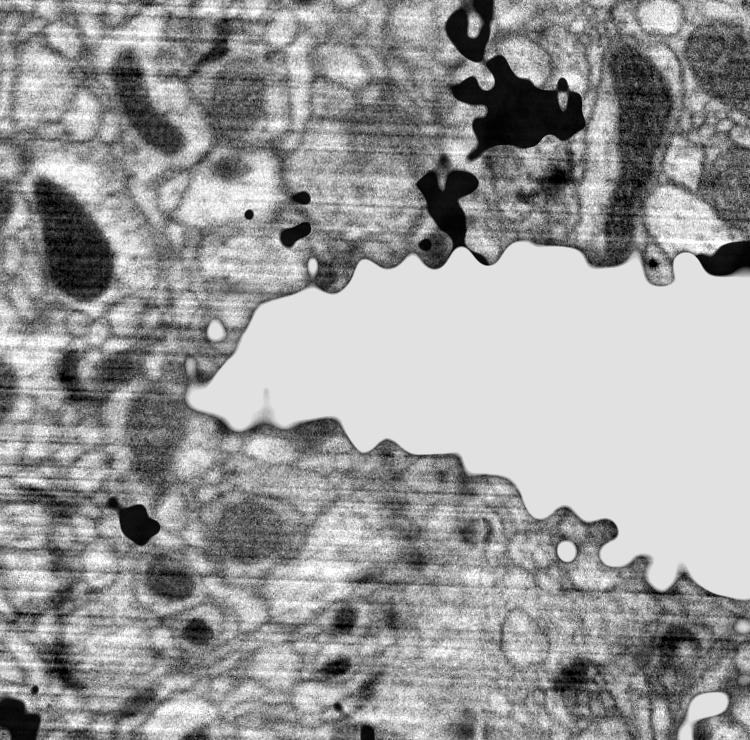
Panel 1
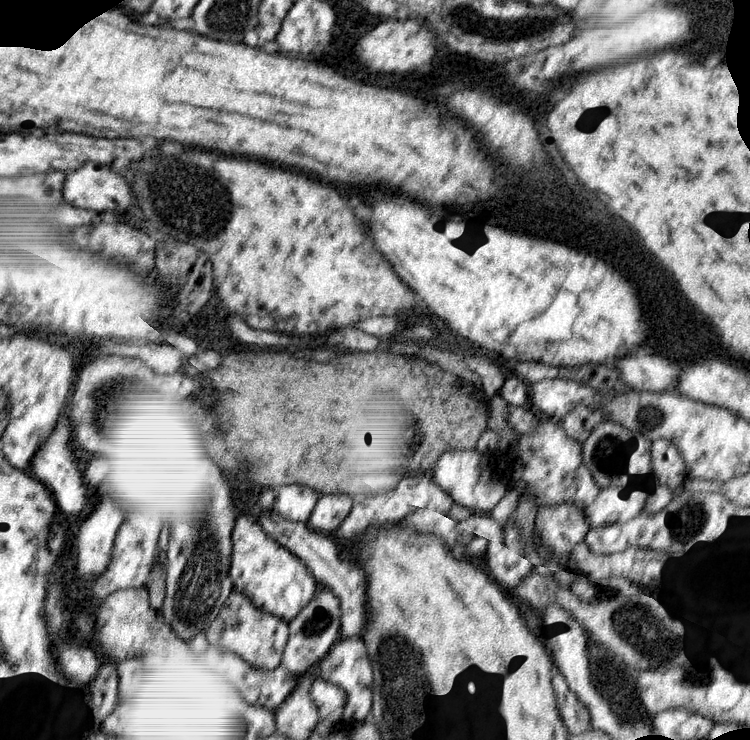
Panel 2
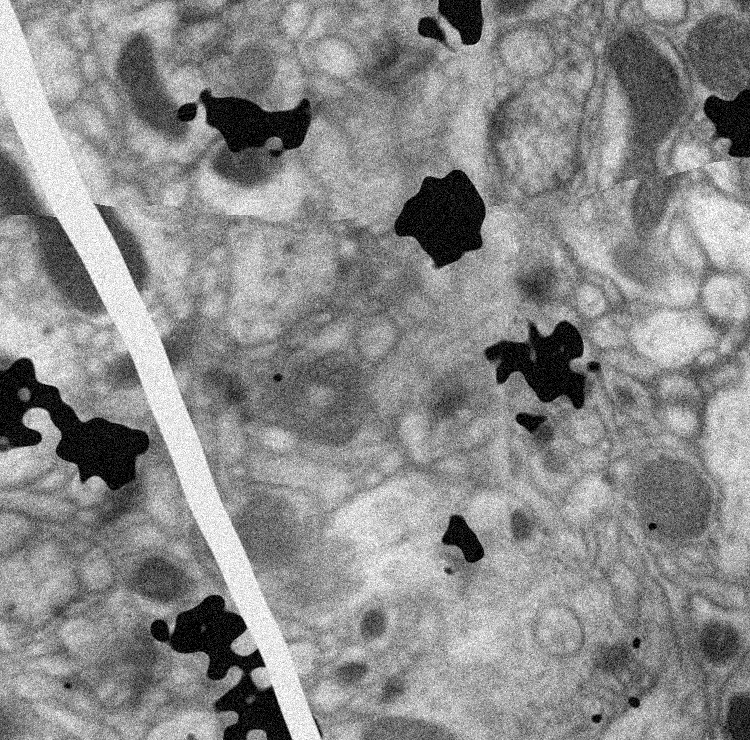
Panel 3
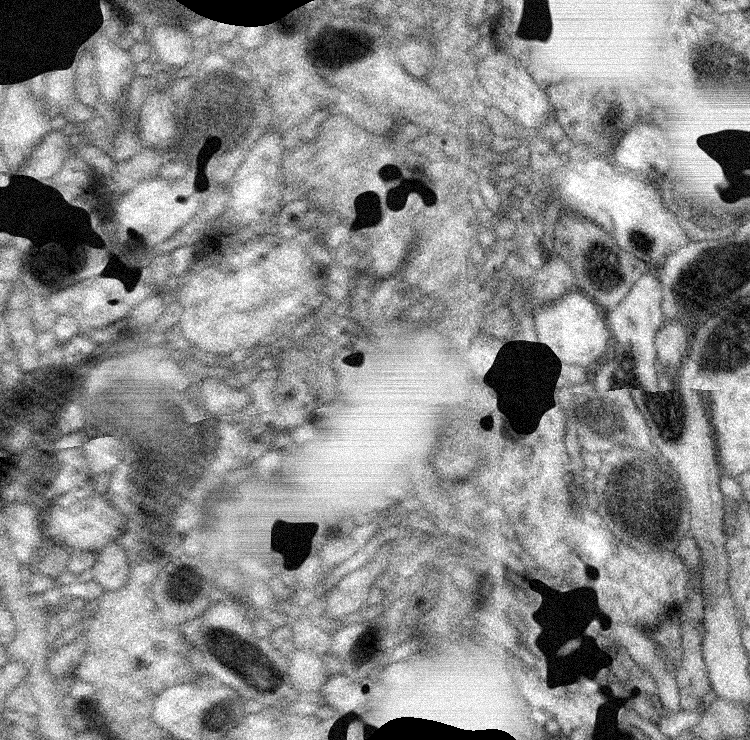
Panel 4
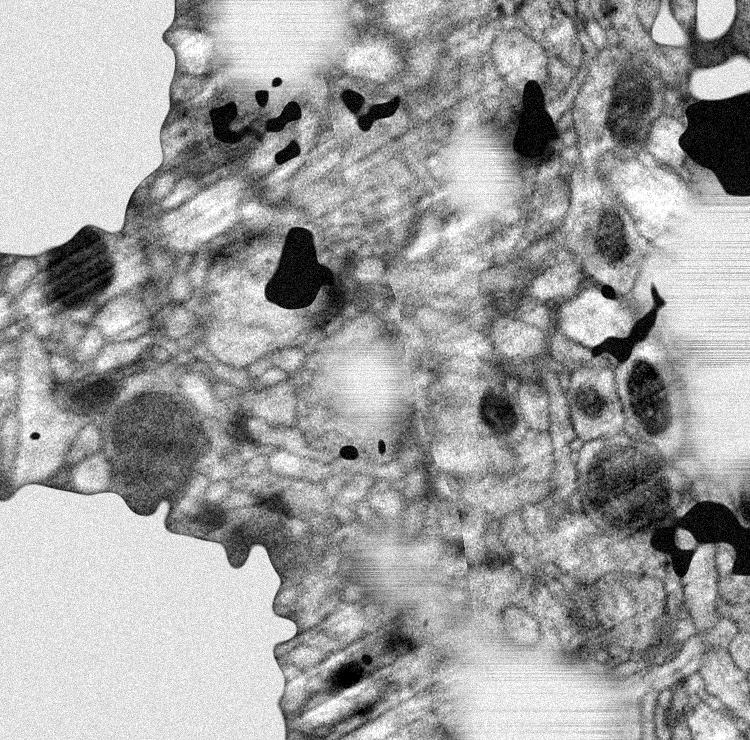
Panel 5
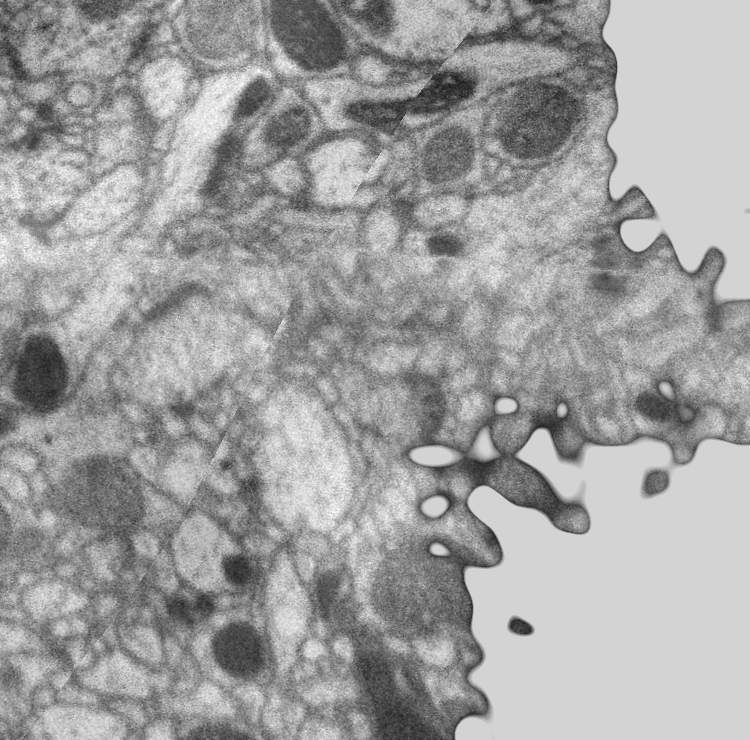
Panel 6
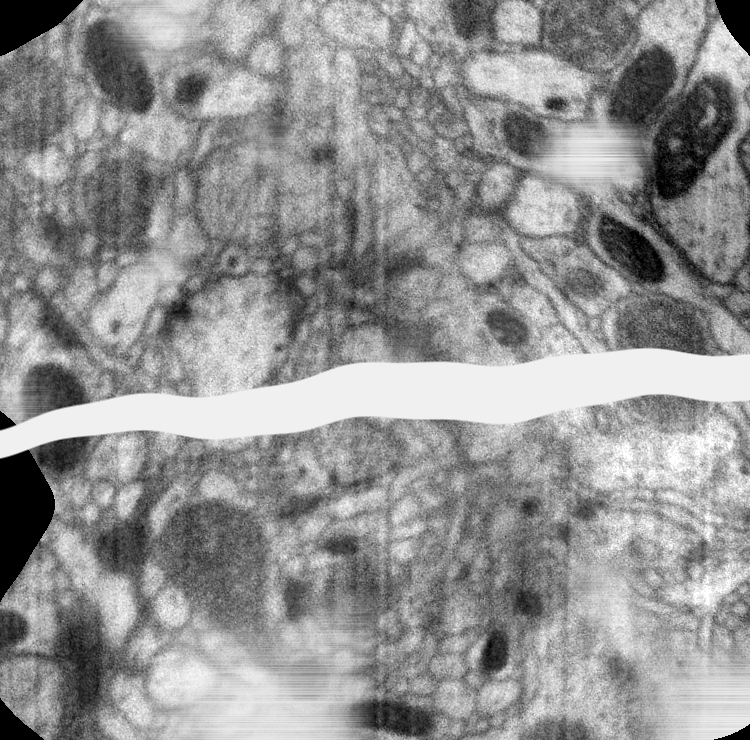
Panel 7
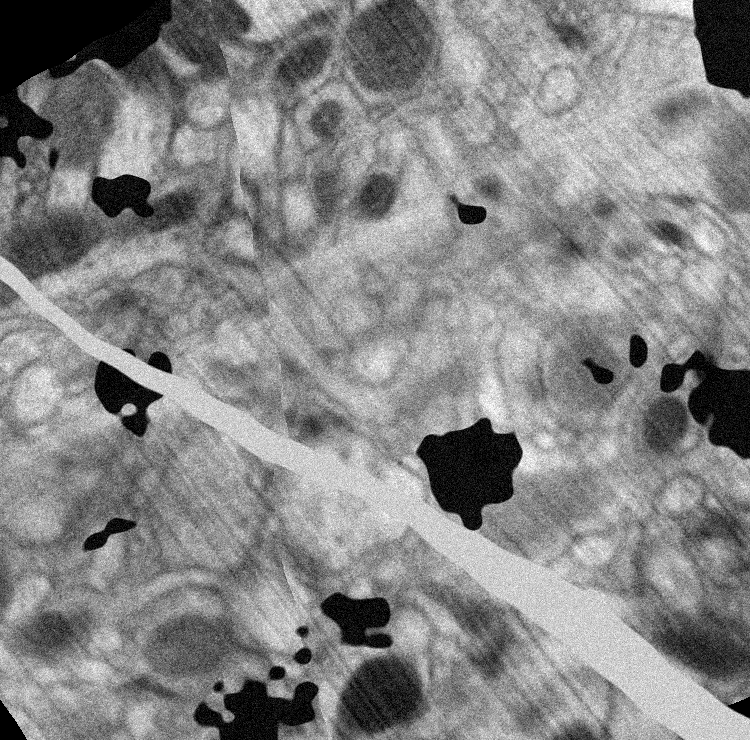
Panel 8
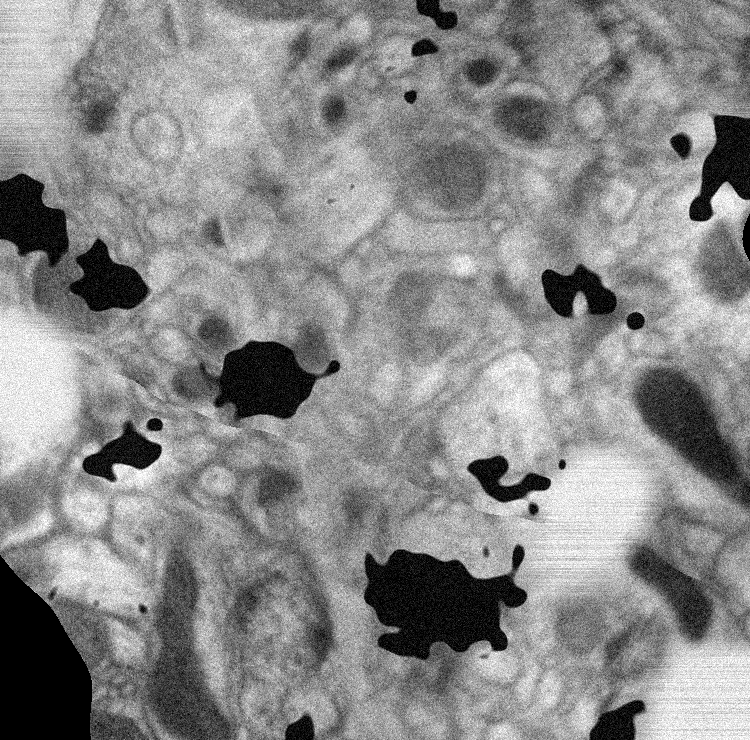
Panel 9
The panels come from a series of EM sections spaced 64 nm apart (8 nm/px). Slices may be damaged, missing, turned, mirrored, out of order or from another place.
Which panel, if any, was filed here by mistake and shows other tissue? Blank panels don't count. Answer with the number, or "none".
2

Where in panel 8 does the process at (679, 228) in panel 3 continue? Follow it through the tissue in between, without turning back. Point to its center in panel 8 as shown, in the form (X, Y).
(190, 146)

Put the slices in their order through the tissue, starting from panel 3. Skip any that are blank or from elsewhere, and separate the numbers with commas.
3, 9, 1, 8, 5, 7, 4, 6

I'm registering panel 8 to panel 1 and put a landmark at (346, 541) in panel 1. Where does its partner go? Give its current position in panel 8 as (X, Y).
(552, 283)

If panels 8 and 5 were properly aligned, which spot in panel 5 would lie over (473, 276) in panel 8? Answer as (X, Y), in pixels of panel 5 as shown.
(395, 494)

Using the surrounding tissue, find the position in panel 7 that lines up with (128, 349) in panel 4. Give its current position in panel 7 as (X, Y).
(166, 484)

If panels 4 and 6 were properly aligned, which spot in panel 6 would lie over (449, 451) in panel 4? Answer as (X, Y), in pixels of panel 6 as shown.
(470, 307)

